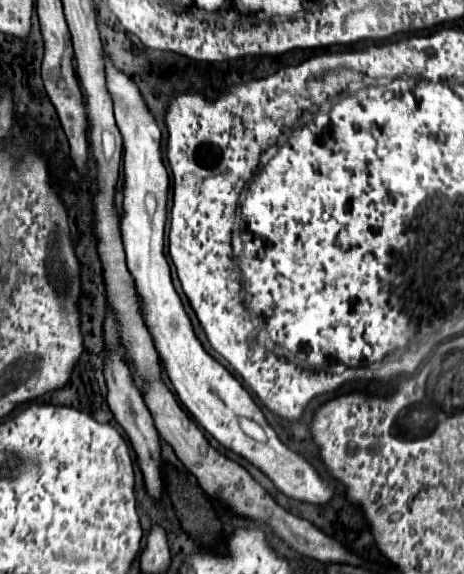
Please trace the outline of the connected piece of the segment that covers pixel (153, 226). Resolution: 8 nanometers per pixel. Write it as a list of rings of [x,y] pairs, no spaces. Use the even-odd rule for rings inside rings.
[[[105,55],[105,63],[107,63],[107,87],[111,91],[113,107],[115,107],[115,121],[123,135],[123,147],[125,147],[121,233],[123,233],[123,247],[127,253],[127,269],[135,279],[143,303],[145,323],[153,337],[155,349],[165,365],[165,371],[181,403],[191,411],[191,415],[205,431],[209,431],[221,445],[225,445],[227,449],[235,451],[237,455],[245,457],[249,463],[259,467],[275,483],[275,487],[283,491],[287,497],[315,503],[315,505],[329,503],[335,495],[335,487],[331,485],[331,481],[321,479],[317,469],[307,459],[289,451],[277,439],[275,431],[269,427],[261,409],[255,405],[249,393],[223,365],[219,365],[211,355],[207,355],[201,341],[197,339],[193,325],[183,309],[183,303],[171,283],[169,263],[163,255],[163,229],[165,229],[165,215],[167,215],[165,207],[167,207],[169,175],[161,161],[161,129],[149,115],[147,105],[133,79],[117,71],[111,65],[111,59],[107,55]],[[241,417],[257,423],[265,431],[267,441],[261,443],[251,439],[241,429],[239,423]]]

